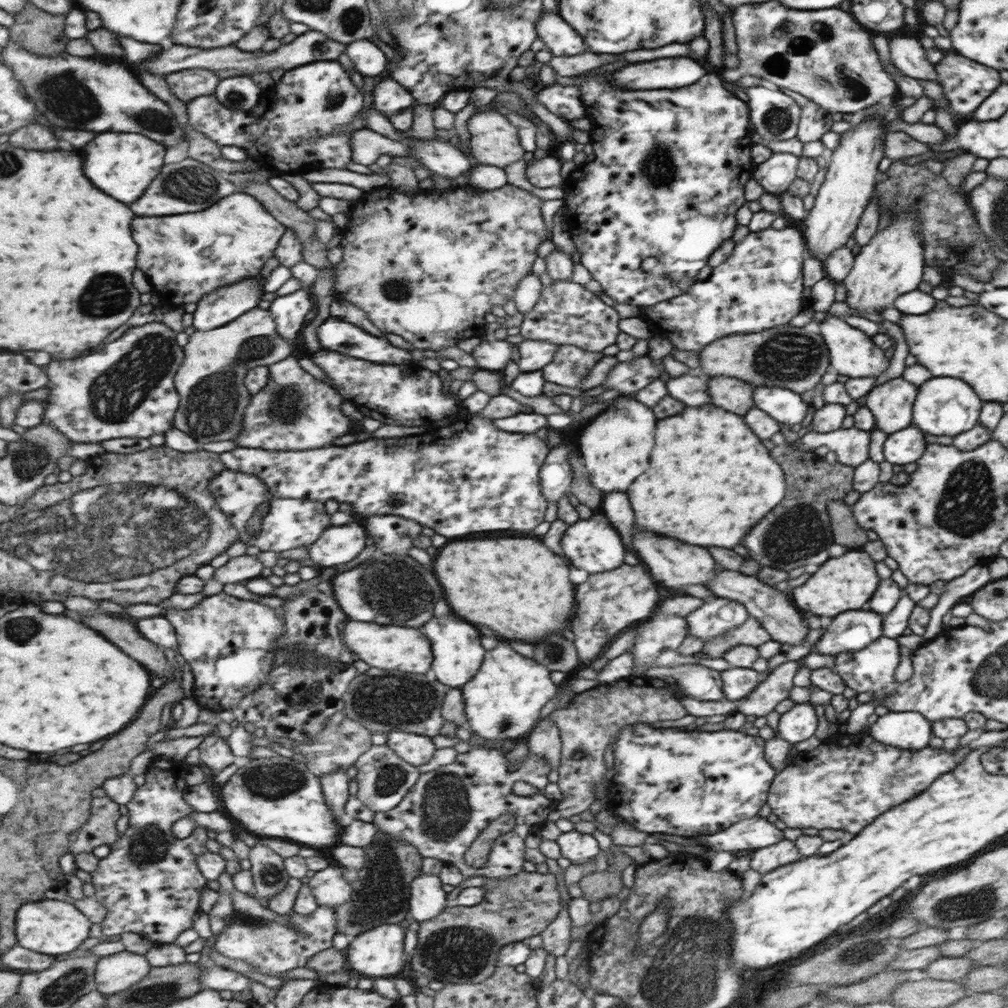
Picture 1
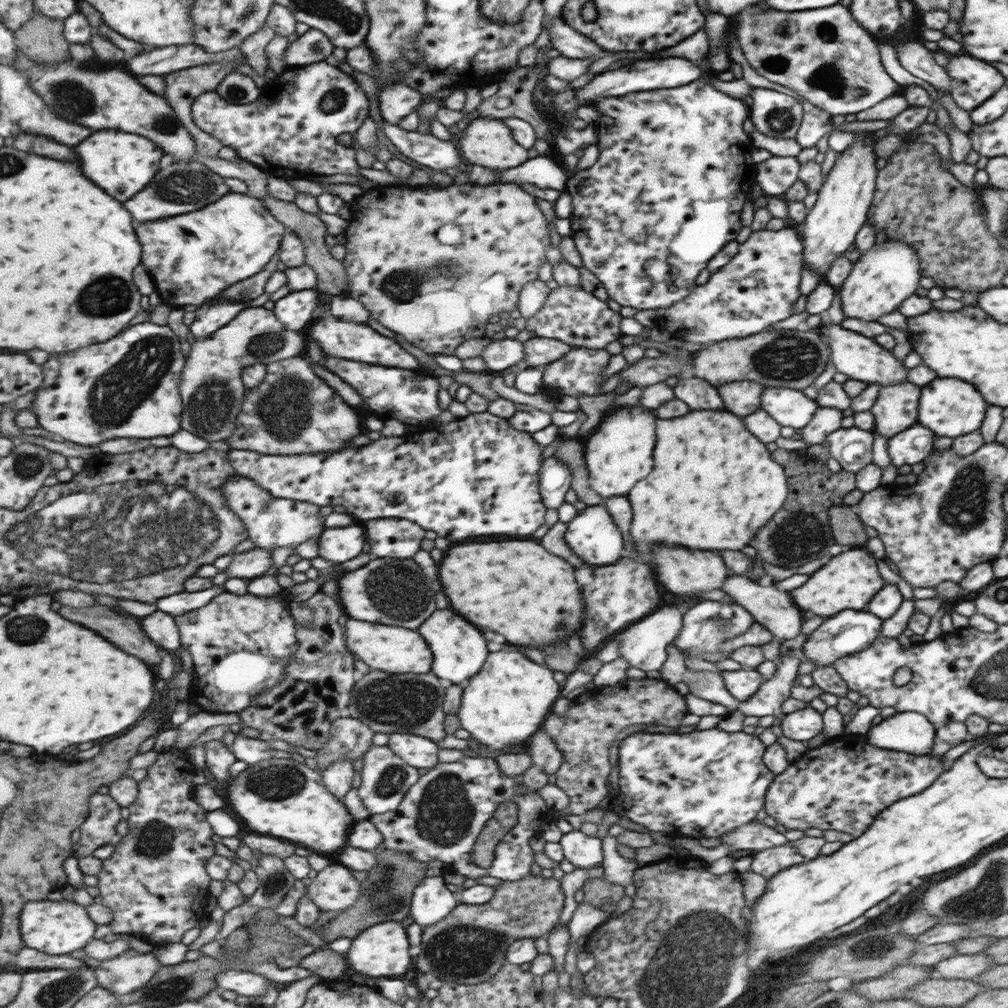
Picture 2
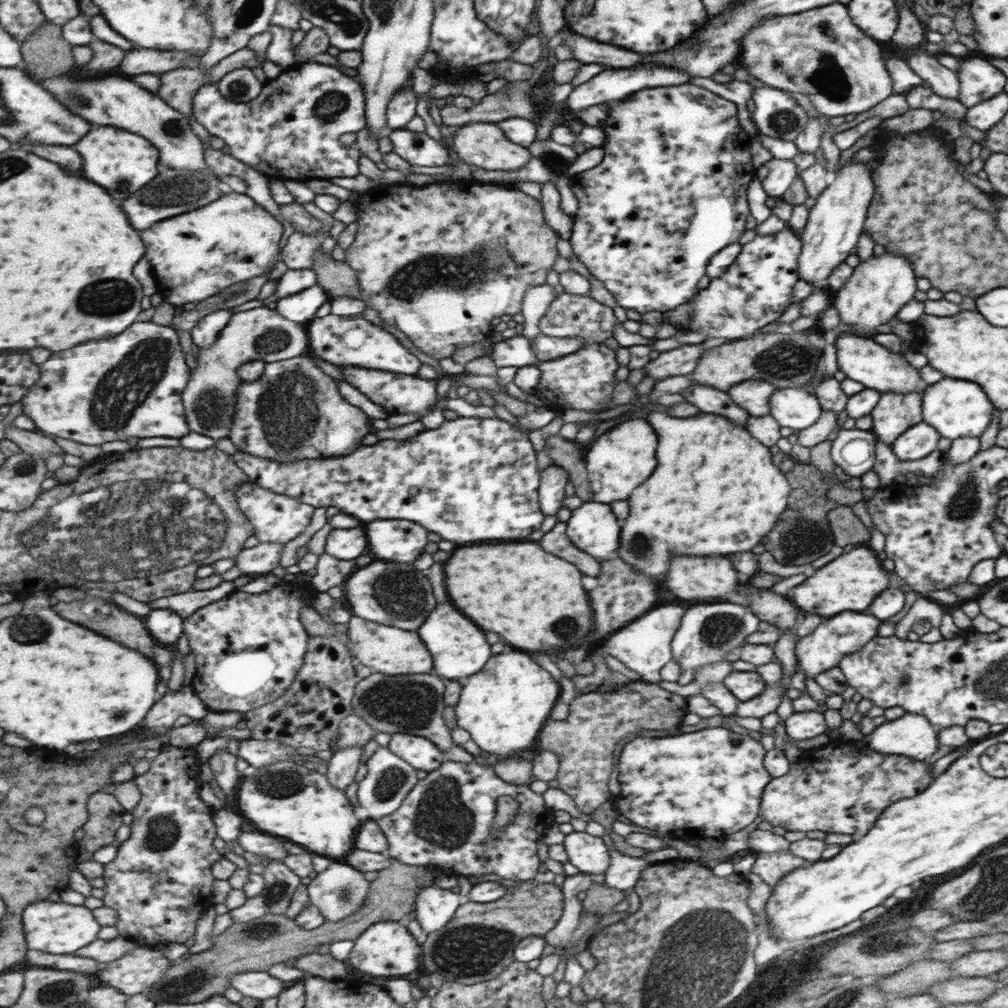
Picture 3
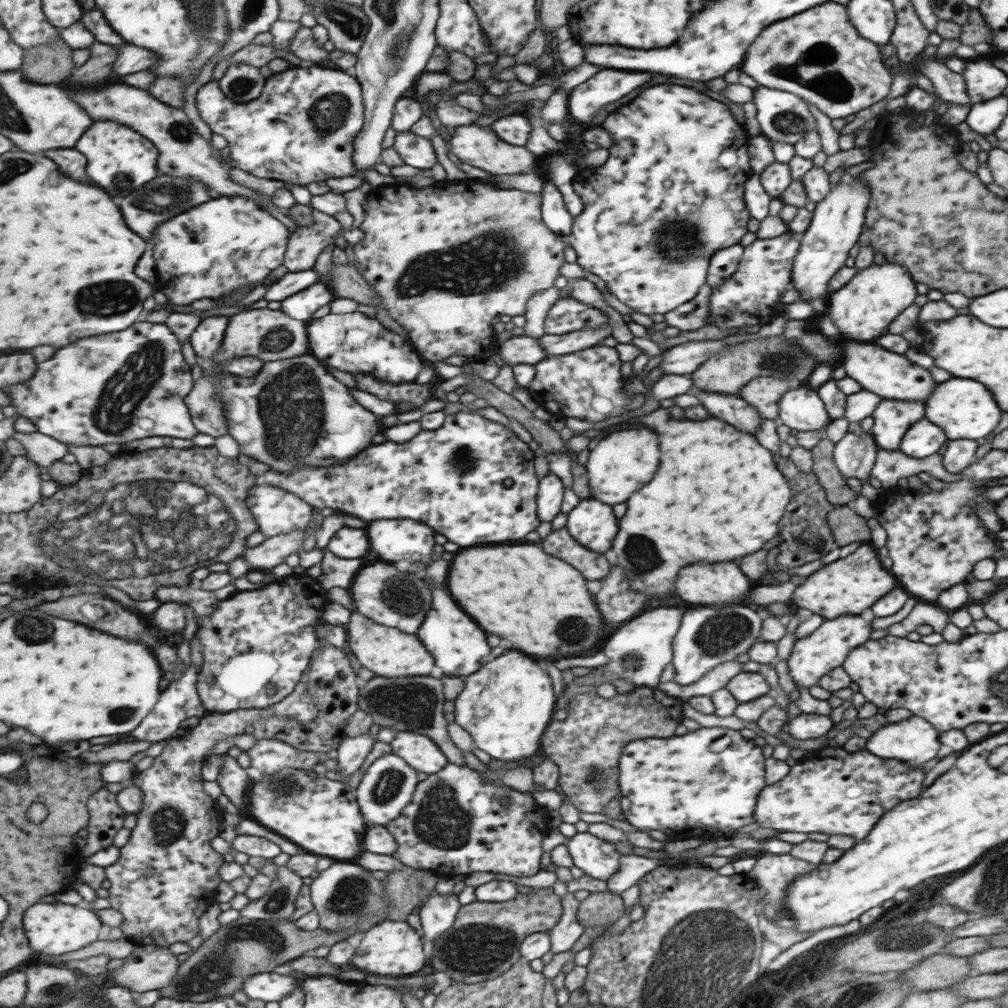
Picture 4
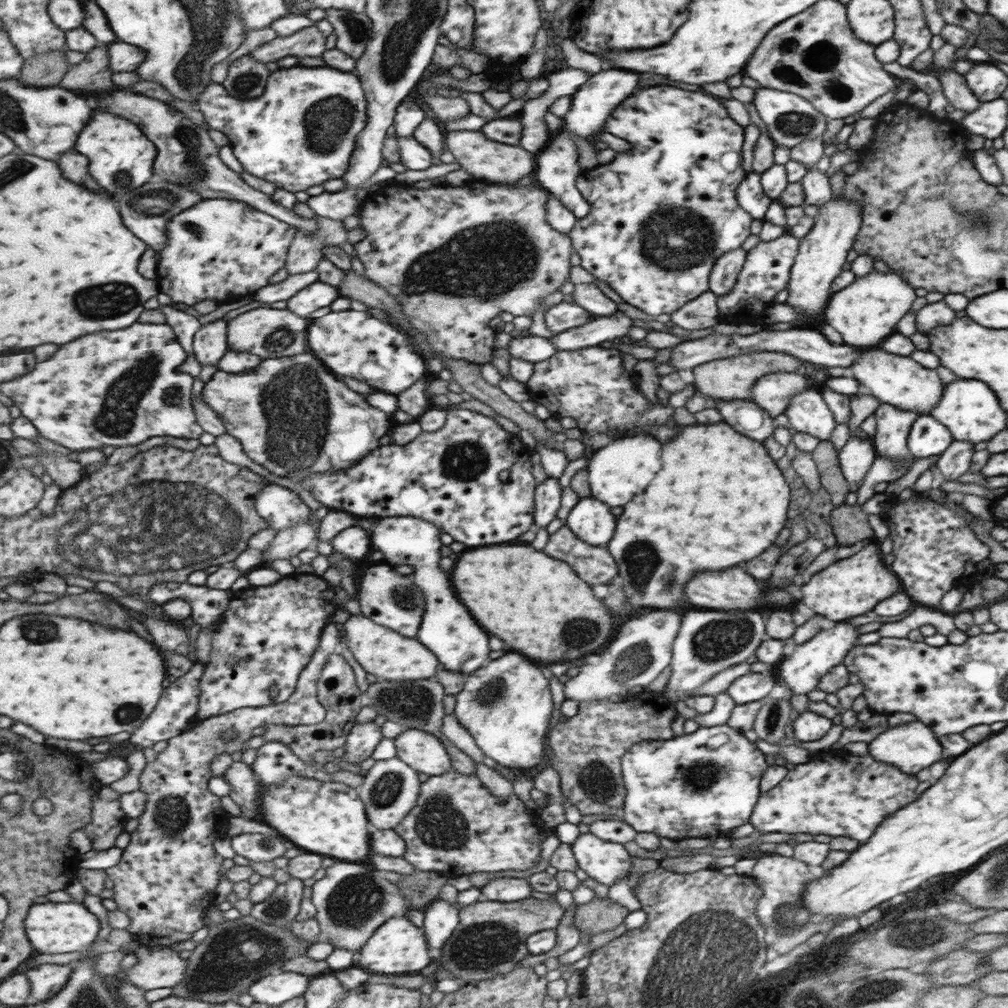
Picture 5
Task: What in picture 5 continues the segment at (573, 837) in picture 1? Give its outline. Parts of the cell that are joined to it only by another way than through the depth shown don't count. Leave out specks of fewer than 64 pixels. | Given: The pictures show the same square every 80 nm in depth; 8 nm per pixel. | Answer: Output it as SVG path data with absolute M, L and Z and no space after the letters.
M579 833L570 849L577 868L594 881L611 886L628 876L631 868L629 854L622 843L607 842L594 834Z

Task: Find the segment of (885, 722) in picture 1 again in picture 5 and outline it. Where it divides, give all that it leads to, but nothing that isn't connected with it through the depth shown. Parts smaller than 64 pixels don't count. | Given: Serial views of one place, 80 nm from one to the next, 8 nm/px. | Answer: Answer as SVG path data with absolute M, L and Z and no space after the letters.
M919 719L906 724L887 727L878 735L877 738L873 738L871 742L867 743L868 754L874 759L878 759L879 762L896 766L904 773L915 775L921 768L929 766L931 762L941 760L939 758L941 745L936 740L934 732Z

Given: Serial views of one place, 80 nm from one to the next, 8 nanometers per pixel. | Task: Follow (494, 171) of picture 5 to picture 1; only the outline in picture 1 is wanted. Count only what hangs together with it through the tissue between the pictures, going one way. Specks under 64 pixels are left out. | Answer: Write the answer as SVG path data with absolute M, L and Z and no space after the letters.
M495 109L474 113L467 120L469 154L473 164L503 168L523 156L518 128Z

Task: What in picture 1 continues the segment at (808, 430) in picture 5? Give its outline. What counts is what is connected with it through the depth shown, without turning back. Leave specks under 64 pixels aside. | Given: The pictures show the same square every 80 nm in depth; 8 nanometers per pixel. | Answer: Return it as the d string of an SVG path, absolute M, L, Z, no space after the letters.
M756 386L753 390L754 406L766 412L773 420L793 426L805 416L809 404L801 401L799 394L779 387Z

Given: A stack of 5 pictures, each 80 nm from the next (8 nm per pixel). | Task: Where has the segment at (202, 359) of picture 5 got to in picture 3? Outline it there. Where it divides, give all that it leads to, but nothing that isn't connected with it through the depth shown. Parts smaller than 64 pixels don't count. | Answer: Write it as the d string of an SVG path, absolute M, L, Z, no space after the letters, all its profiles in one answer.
M221 309L199 320L190 332L199 350L209 348L219 338L220 332L229 324L233 315L232 309Z

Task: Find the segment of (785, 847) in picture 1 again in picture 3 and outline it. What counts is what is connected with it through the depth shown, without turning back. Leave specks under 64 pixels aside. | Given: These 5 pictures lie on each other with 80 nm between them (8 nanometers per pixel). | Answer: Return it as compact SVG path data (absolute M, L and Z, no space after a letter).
M785 849L768 853L756 853L751 872L757 874L765 884L772 888L787 873L791 873L793 868L801 868L801 866L807 868L809 862L801 860L798 855L791 854L789 849Z

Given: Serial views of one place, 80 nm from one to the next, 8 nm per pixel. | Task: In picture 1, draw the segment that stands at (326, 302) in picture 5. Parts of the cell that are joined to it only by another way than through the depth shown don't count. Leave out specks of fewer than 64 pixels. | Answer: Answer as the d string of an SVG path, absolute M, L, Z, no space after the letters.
M302 288L293 293L278 296L269 307L278 325L278 333L283 338L297 338L305 326L309 312L316 306L310 289Z

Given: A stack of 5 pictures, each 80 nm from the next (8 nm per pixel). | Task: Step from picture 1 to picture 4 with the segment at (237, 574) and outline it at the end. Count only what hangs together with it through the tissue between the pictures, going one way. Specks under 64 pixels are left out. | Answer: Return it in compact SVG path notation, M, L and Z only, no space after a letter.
M295 531L289 535L279 535L267 539L257 547L247 549L244 560L248 563L249 570L271 572L276 566L283 564L287 556L301 551L306 538L305 531Z

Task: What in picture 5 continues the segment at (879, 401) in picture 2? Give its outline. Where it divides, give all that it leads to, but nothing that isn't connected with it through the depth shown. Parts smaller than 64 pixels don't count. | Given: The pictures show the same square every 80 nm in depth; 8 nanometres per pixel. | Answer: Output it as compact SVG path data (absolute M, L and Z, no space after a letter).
M887 403L873 411L875 432L870 441L877 457L887 458L891 462L913 462L912 454L907 450L907 438L917 412L901 410Z

